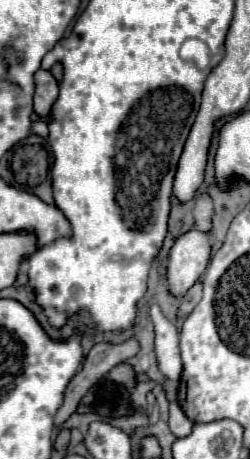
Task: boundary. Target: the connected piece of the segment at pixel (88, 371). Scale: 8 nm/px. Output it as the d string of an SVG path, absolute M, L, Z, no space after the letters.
M128 338L128 340L122 342L122 344L110 344L110 342L100 342L100 344L96 344L96 346L88 352L82 370L70 380L70 384L68 384L68 388L66 388L64 404L62 404L62 408L58 410L54 424L56 424L56 426L64 424L64 420L70 418L70 416L76 412L82 396L84 396L104 374L108 374L116 364L126 362L128 358L136 356L138 352L140 352L140 342L138 342L136 338Z

